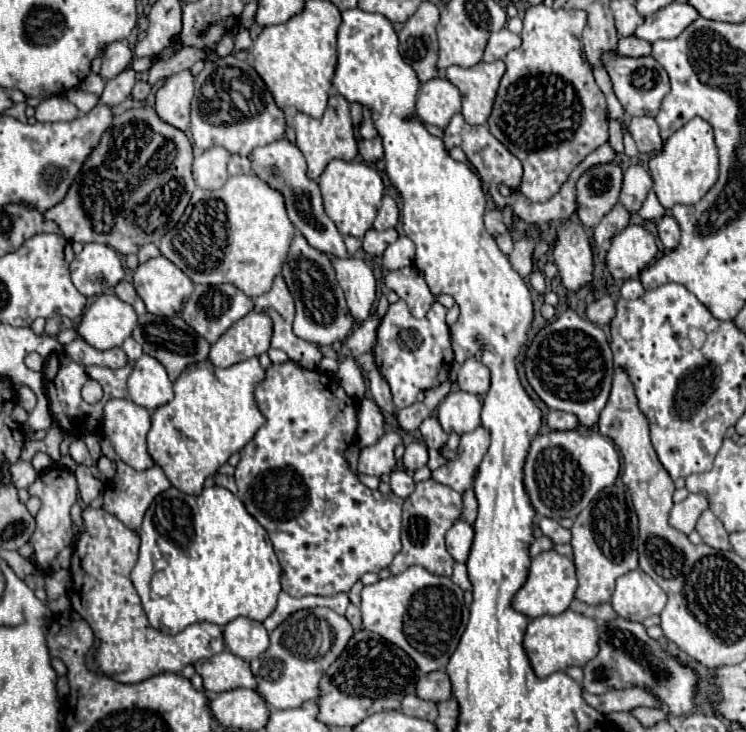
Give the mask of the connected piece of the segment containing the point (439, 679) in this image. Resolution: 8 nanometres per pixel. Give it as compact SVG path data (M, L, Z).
M430 672L424 674L418 680L416 686L416 694L424 700L432 700L432 702L442 702L442 700L450 700L452 698L452 682L448 678L446 672Z

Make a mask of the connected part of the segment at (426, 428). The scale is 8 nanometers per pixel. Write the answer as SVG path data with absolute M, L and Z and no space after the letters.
M426 418L426 420L420 424L420 432L422 432L422 440L426 442L428 448L438 450L440 446L446 444L448 434L438 426L438 420L436 420L436 418Z

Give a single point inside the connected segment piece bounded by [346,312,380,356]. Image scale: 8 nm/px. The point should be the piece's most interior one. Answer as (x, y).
(362, 340)

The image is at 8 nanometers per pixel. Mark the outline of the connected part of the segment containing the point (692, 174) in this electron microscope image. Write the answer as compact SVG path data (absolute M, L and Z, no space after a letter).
M692 118L664 142L660 152L650 156L648 168L654 180L652 190L664 208L670 210L676 204L696 204L718 178L718 152L714 146L712 126L702 118Z

